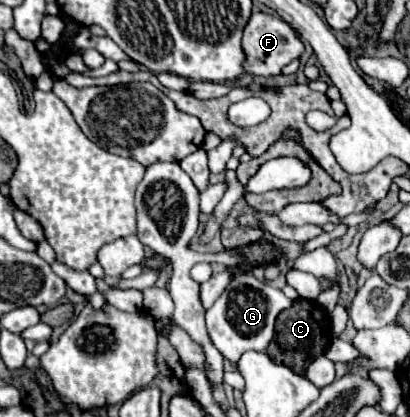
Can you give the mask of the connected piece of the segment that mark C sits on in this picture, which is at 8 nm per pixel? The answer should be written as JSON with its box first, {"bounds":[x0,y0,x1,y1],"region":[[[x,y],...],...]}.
{"bounds":[267,300,331,374],"region":[[[295,300],[291,308],[287,308],[285,312],[279,314],[277,318],[277,330],[275,336],[271,340],[271,344],[267,346],[267,354],[277,362],[277,364],[285,364],[289,366],[293,372],[303,374],[305,370],[305,362],[309,364],[311,360],[315,360],[329,344],[331,340],[331,328],[329,328],[329,316],[323,308],[319,308],[317,302],[309,302],[309,300]]]}

